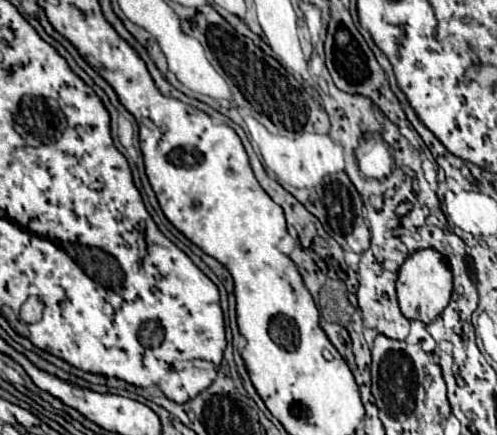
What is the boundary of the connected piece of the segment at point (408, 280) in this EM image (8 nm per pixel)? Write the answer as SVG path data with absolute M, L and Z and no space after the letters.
M426 248L418 250L400 266L398 280L396 280L396 296L402 314L408 320L420 320L422 324L430 324L450 302L452 294L452 272L444 262L444 256L440 252Z

